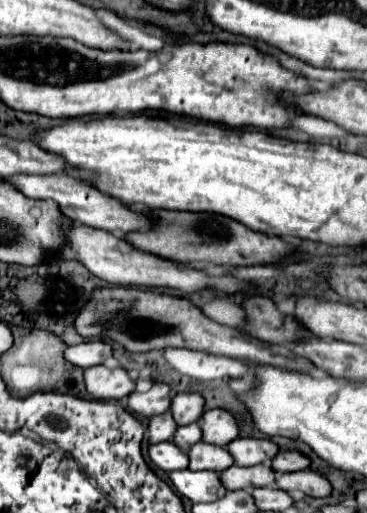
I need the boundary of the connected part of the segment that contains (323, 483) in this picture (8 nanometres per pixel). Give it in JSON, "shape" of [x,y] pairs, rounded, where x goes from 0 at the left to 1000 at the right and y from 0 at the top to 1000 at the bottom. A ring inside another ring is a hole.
{"shape":[[[850,914],[807,922],[757,922],[752,942],[774,957],[823,957],[845,969],[894,969],[905,961],[899,938]]]}

